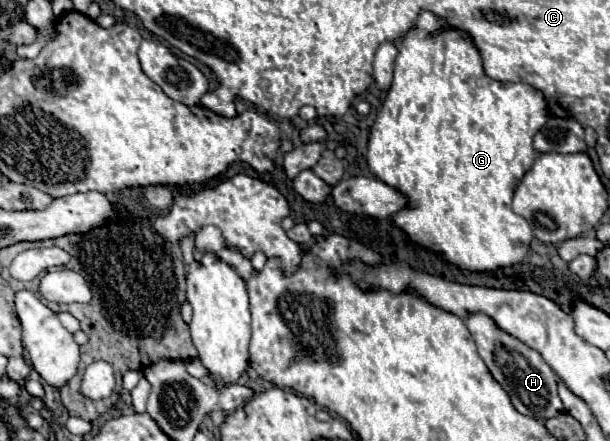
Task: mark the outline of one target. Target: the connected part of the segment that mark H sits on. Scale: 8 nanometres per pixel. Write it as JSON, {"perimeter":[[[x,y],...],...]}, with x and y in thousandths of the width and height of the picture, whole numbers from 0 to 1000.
{"perimeter":[[[775,707],[766,726],[766,744],[782,780],[785,807],[798,825],[808,857],[825,875],[825,884],[834,893],[841,921],[848,934],[870,943],[877,952],[897,952],[923,934],[923,912],[913,898],[913,857],[903,830],[864,780],[857,780],[851,766],[825,753],[811,726],[805,726],[798,712]]]}

